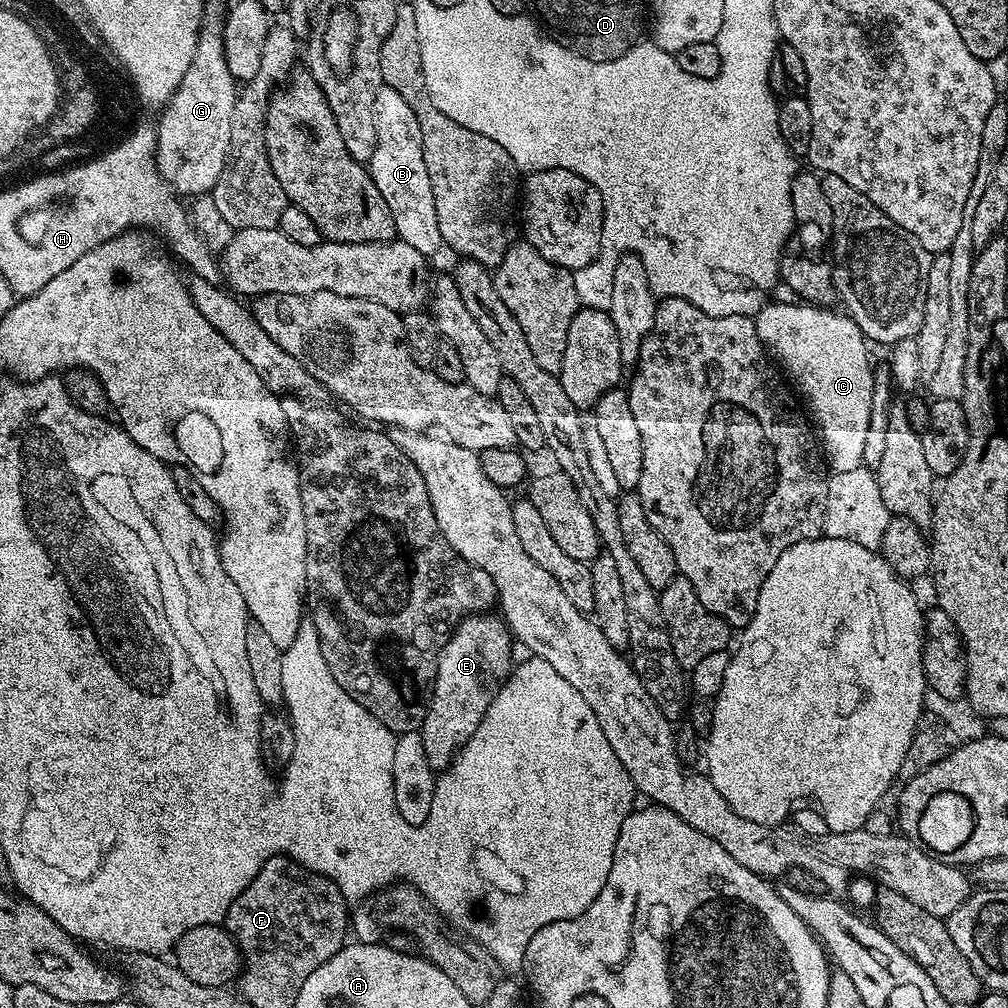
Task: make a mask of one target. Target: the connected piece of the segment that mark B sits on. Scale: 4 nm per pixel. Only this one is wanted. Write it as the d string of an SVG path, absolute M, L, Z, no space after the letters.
M381 84L374 94L374 130L376 145L370 161L374 186L386 198L386 206L394 218L399 239L432 258L444 239L438 230L438 214L434 210L434 190L430 190L430 174L426 174L426 162L422 159L422 130L410 102L390 86Z

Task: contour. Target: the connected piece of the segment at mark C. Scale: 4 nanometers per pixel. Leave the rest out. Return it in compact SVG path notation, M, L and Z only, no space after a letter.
M768 302L761 307L759 312L755 313L754 319L761 344L771 353L782 372L782 367L784 367L783 375L791 381L794 388L794 383L796 383L795 391L797 393L800 391L804 395L804 400L808 403L809 410L812 411L810 420L818 433L822 455L827 467L835 473L854 470L863 465L862 449L866 443L866 430L870 427L874 364L868 361L867 346L869 345L866 343L865 336L860 332L859 326L853 322L851 316L843 311L831 312L832 310L828 306L813 306L807 302Z

